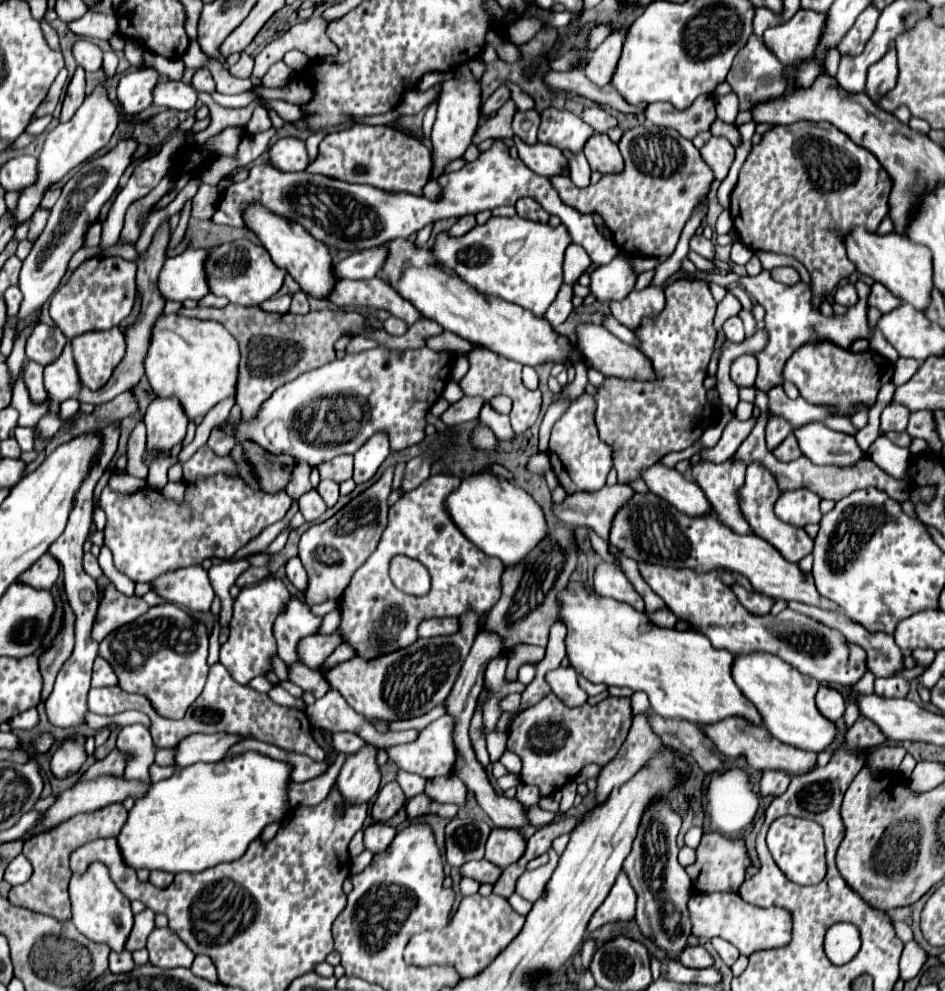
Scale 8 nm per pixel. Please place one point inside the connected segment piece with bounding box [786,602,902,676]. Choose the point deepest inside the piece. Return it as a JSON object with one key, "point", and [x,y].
{"point":[883,658]}

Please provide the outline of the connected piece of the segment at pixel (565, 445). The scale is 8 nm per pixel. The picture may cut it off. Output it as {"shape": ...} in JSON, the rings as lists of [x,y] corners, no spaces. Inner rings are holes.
{"shape":[[[584,394],[576,400],[566,414],[554,424],[550,436],[550,462],[552,470],[566,490],[566,494],[576,494],[576,490],[600,490],[606,484],[608,472],[612,470],[612,446],[600,440],[598,428],[594,422],[594,398]]]}

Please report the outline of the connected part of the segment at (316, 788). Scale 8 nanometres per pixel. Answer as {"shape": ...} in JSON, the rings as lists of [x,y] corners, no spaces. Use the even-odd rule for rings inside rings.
{"shape":[[[340,752],[336,756],[336,760],[330,764],[330,768],[324,772],[324,776],[312,778],[308,782],[288,782],[288,800],[294,808],[298,806],[316,806],[322,800],[328,798],[338,774],[340,774],[340,766],[344,766],[346,762],[346,754]]]}

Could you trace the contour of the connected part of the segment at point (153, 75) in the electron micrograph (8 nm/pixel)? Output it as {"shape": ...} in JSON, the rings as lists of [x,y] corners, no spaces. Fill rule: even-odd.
{"shape":[[[154,68],[126,72],[120,78],[120,108],[136,116],[152,104],[152,88],[158,82],[158,72]]]}

